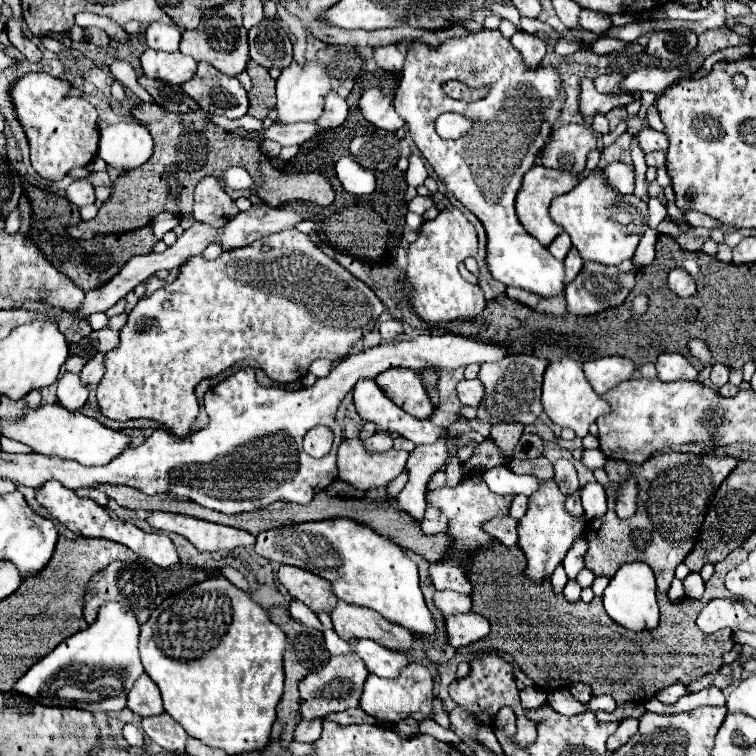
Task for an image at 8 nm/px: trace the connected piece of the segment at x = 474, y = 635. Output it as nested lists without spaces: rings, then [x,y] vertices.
[[[467,612],[461,616],[447,616],[445,632],[449,646],[459,648],[485,638],[489,634],[489,622],[475,612]]]

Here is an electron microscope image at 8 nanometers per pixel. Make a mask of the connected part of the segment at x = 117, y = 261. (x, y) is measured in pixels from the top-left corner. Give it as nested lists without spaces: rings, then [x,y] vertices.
[[[25,184],[25,192],[29,192],[29,200],[33,206],[33,224],[31,224],[29,236],[43,250],[47,260],[53,262],[83,292],[89,292],[107,284],[131,260],[131,256],[151,254],[153,244],[157,244],[157,238],[149,224],[145,228],[139,228],[127,234],[117,234],[117,236],[107,234],[107,236],[97,236],[95,240],[75,240],[65,232],[65,226],[75,224],[75,220],[81,220],[81,214],[77,208],[69,204],[69,200],[45,190],[29,190],[29,184]]]

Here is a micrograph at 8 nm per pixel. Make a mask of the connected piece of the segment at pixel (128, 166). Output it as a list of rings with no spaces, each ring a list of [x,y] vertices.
[[[117,122],[101,128],[97,156],[117,170],[129,172],[145,164],[153,154],[153,138],[139,122]]]

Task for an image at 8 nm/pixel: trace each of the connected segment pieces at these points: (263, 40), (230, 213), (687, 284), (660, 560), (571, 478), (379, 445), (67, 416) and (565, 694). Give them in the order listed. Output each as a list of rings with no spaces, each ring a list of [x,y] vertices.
[[[261,20],[255,24],[249,30],[249,52],[251,60],[265,68],[289,66],[293,60],[293,48],[281,20]]]
[[[205,176],[199,180],[195,188],[195,206],[193,206],[193,218],[197,222],[223,226],[237,214],[239,210],[235,202],[229,198],[217,176]]]
[[[678,268],[671,270],[668,274],[668,287],[681,298],[687,298],[687,296],[695,294],[693,278],[687,272]]]
[[[661,452],[653,458],[649,458],[647,462],[643,462],[641,466],[631,466],[627,462],[609,458],[603,468],[605,468],[609,480],[615,482],[615,486],[619,486],[623,480],[627,480],[627,476],[637,478],[639,504],[637,504],[637,512],[631,518],[621,520],[615,514],[615,496],[611,496],[607,514],[603,518],[589,522],[589,532],[587,532],[589,550],[585,554],[585,566],[589,570],[593,570],[595,576],[609,576],[611,578],[613,572],[617,572],[627,562],[645,562],[655,572],[657,592],[659,594],[667,592],[671,586],[677,564],[681,564],[685,560],[685,556],[689,554],[689,550],[693,550],[693,546],[695,546],[695,540],[697,540],[699,528],[705,520],[705,512],[709,508],[711,498],[715,496],[721,482],[733,472],[733,468],[739,462],[741,462],[741,458],[733,458],[733,456],[709,456],[709,454],[685,454],[685,452]]]
[[[559,460],[555,464],[555,476],[553,478],[559,484],[559,490],[563,492],[563,496],[571,496],[579,488],[577,472],[569,460]]]
[[[375,432],[371,438],[367,438],[363,444],[365,448],[369,448],[371,452],[385,452],[389,448],[393,448],[393,434],[389,432]]]
[[[59,404],[27,410],[25,416],[17,422],[1,420],[1,432],[7,438],[31,446],[39,454],[57,456],[63,460],[77,460],[81,464],[109,464],[109,460],[117,458],[131,444],[131,438],[125,432],[111,430],[103,426],[99,420],[89,418],[81,412],[69,412]]]
[[[557,690],[557,692],[549,692],[547,696],[547,702],[553,710],[557,710],[559,714],[567,714],[567,716],[573,716],[573,714],[579,714],[579,712],[585,712],[585,706],[569,692],[569,690]]]

